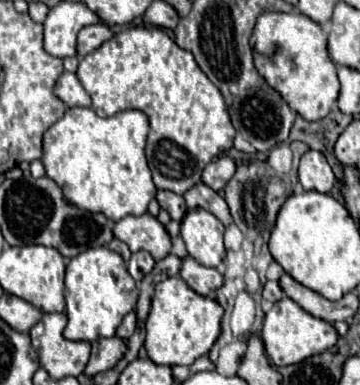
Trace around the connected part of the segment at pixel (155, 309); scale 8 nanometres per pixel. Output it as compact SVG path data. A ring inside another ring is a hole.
M169 277L155 287L151 311L147 317L145 349L157 365L191 365L201 355L207 355L221 333L223 307L211 299L195 293L181 277Z

